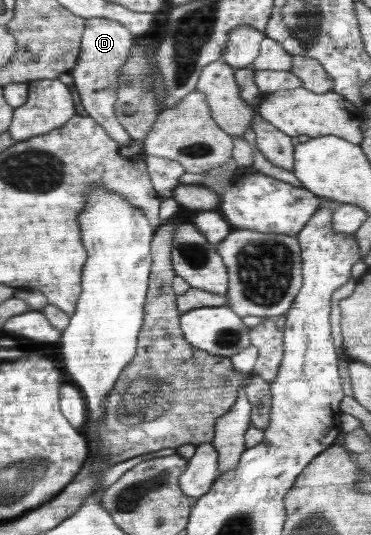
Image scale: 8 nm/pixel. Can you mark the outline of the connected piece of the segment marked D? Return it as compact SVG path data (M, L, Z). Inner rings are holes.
M106 17L85 19L80 56L71 74L86 112L120 145L129 144L132 140L114 114L114 103L118 96L118 75L122 71L120 67L124 67L134 40L135 37L126 24Z

